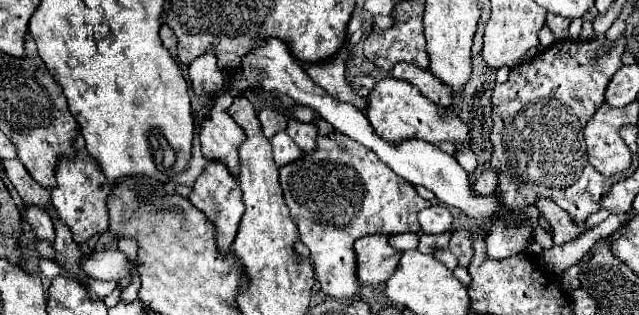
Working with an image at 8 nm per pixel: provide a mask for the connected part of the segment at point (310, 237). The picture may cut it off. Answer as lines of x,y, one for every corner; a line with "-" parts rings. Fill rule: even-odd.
333,133
329,137
319,137
319,149
315,153
303,153
299,161
279,169
279,181
283,187
285,203
291,209
291,219
295,221
303,245
311,251
315,271
321,283
321,291
335,297
335,299
353,299
361,291
361,283
355,271
355,251
353,243
363,235
383,233
383,235
397,235
409,231
421,231
417,221
417,213
431,203
417,195
415,187
395,175
375,153
367,147
361,147
357,141
343,137
341,133

